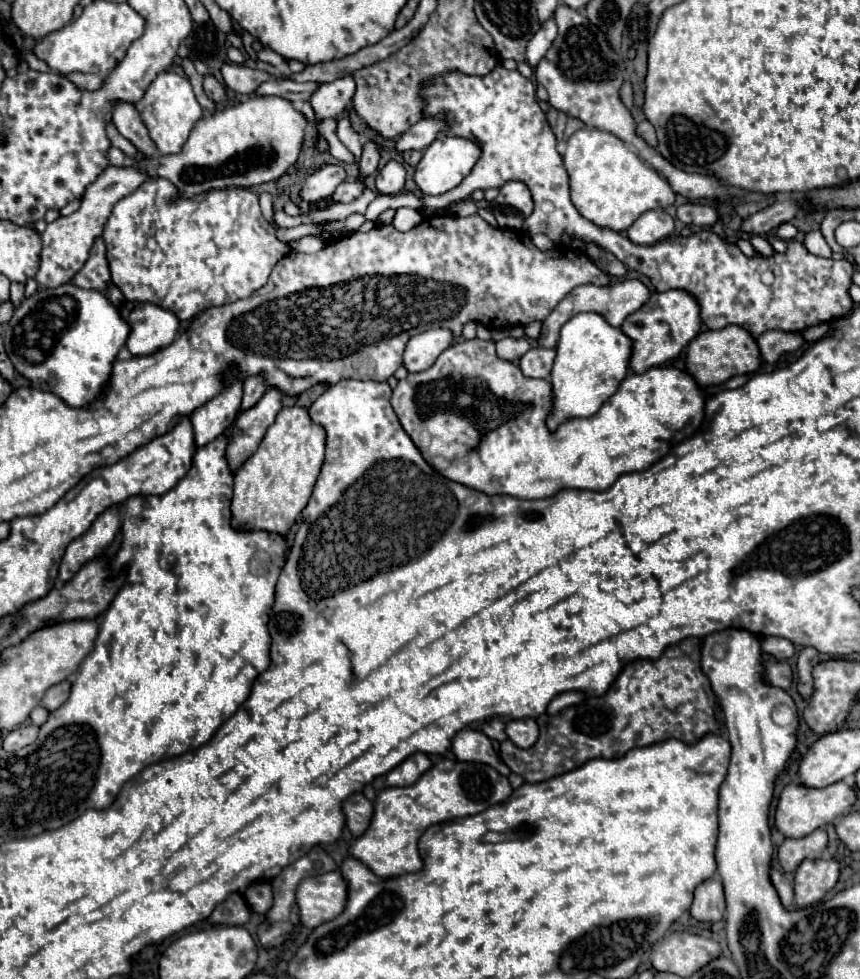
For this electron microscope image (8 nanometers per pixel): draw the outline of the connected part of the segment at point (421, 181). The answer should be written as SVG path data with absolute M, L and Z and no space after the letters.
M439 134L431 146L425 148L421 162L415 168L415 184L423 194L445 194L461 184L461 180L471 172L475 162L479 160L479 144L453 134Z

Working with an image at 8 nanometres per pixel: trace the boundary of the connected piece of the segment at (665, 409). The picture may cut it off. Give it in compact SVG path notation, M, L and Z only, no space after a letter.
M479 338L475 340L457 340L453 342L445 352L441 352L441 356L437 358L437 362L423 370L423 372L415 372L415 374L407 374L405 380L399 380L397 388L393 390L391 396L391 406L403 426L403 430L409 434L409 438L413 440L413 444L419 448L419 452L423 454L423 458L427 460L427 464L437 470L441 476L459 482L467 488L479 490L483 494L507 494L513 498L527 498L527 500L535 500L535 498L551 498L555 496L559 490L565 488L581 488L581 490L607 490L621 474L627 472L639 472L639 470L647 470L649 466L653 466L655 462L659 462L677 442L685 440L687 436L691 436L695 430L699 430L701 422L703 422L703 406L705 406L705 396L699 390L697 382L683 370L677 368L669 368L669 366L659 366L659 368L649 368L643 374L629 374L615 396L611 396L597 414L589 416L589 418L569 418L563 424L559 424L555 430L547 428L547 416L553 410L553 388L549 380L535 380L535 378L527 378L523 376L521 368L509 360L503 360L495 354L495 342L483 342Z

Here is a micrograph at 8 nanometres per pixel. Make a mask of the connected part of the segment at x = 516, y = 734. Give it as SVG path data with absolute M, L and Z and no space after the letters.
M533 718L523 720L511 720L505 728L509 740L519 748L531 748L539 738L539 728Z

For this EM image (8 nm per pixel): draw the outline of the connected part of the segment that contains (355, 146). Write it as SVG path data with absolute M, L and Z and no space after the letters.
M343 112L337 120L337 136L355 154L355 164L358 165L361 157L361 142L359 142L359 134L351 128L351 120L347 112Z

